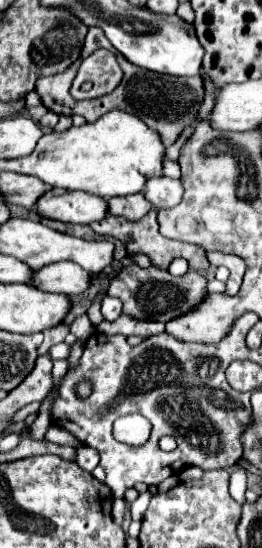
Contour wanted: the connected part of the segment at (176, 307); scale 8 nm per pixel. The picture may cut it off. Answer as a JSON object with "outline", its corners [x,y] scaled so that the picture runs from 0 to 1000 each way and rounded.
{"outline":[[[519,482],[466,485],[458,496],[420,511],[412,540],[443,540],[473,555],[473,569],[534,580],[534,584],[603,584],[603,588],[641,588],[672,577],[710,573],[748,558],[786,536],[786,507],[756,500],[748,493],[718,493],[702,504],[672,507],[634,493],[603,493],[588,485],[573,489],[534,489]]]}

